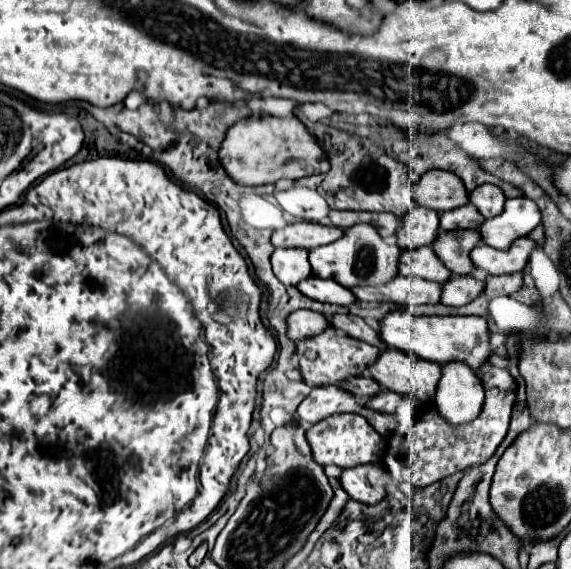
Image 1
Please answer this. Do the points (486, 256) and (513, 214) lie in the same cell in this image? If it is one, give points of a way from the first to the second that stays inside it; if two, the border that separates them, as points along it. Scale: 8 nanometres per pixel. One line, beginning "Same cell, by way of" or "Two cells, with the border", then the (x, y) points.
Two cells, with the border (483, 244), (507, 251), (512, 246), (512, 243), (516, 242), (516, 239), (528, 236)

